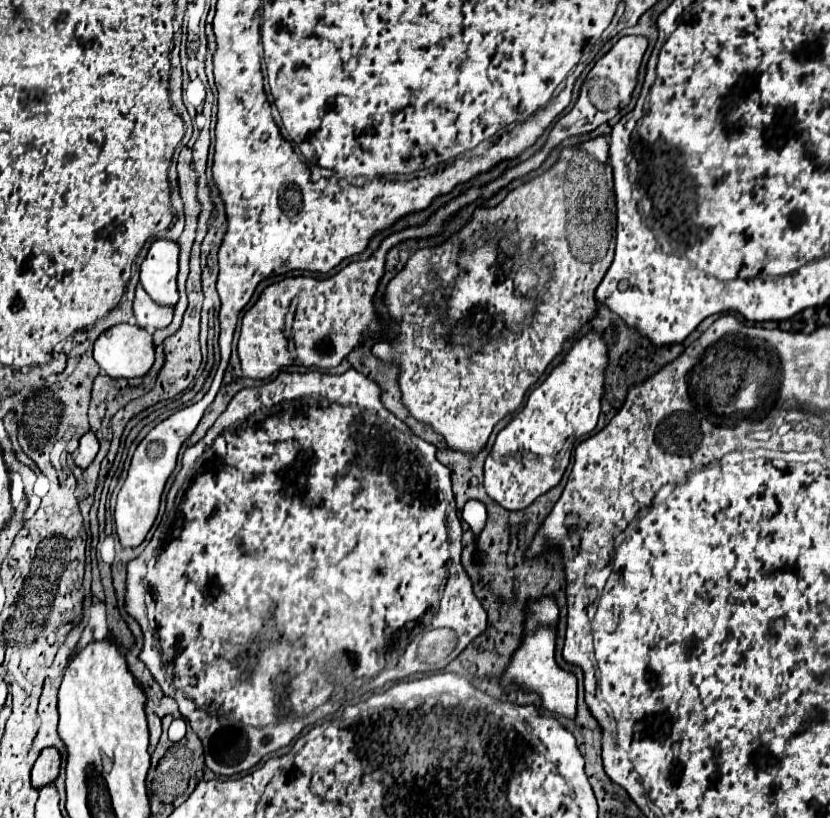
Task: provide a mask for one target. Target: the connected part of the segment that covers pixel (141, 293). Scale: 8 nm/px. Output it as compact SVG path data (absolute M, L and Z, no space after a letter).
M137 285L137 295L133 301L133 313L137 319L137 325L147 329L147 331L155 331L155 329L163 329L171 323L173 319L173 309L165 307L165 305L157 305L141 285Z

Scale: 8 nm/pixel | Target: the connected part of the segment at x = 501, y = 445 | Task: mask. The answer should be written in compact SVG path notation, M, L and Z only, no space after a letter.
M589 333L575 341L563 363L533 389L525 407L499 431L485 461L485 491L493 501L509 511L525 509L561 481L575 443L597 425L605 367L605 341L597 333Z

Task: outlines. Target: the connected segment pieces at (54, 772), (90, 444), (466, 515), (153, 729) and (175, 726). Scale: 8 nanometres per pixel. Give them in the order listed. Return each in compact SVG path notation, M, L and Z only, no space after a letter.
M53 747L43 749L33 765L33 771L31 771L31 785L35 789L41 789L41 787L53 783L59 775L59 765L61 765L59 751Z
M91 431L85 433L81 437L81 441L79 441L79 451L75 455L75 465L81 467L81 469L89 467L93 463L93 459L95 459L97 451L99 451L99 443L97 443L95 433L91 433Z
M469 500L461 512L461 519L467 522L477 538L487 520L486 506L478 500Z
M149 713L147 715L147 721L149 721L149 747L155 749L159 737L161 737L161 719L155 715L155 713Z
M175 719L169 727L169 741L177 743L181 737L185 737L185 719Z

